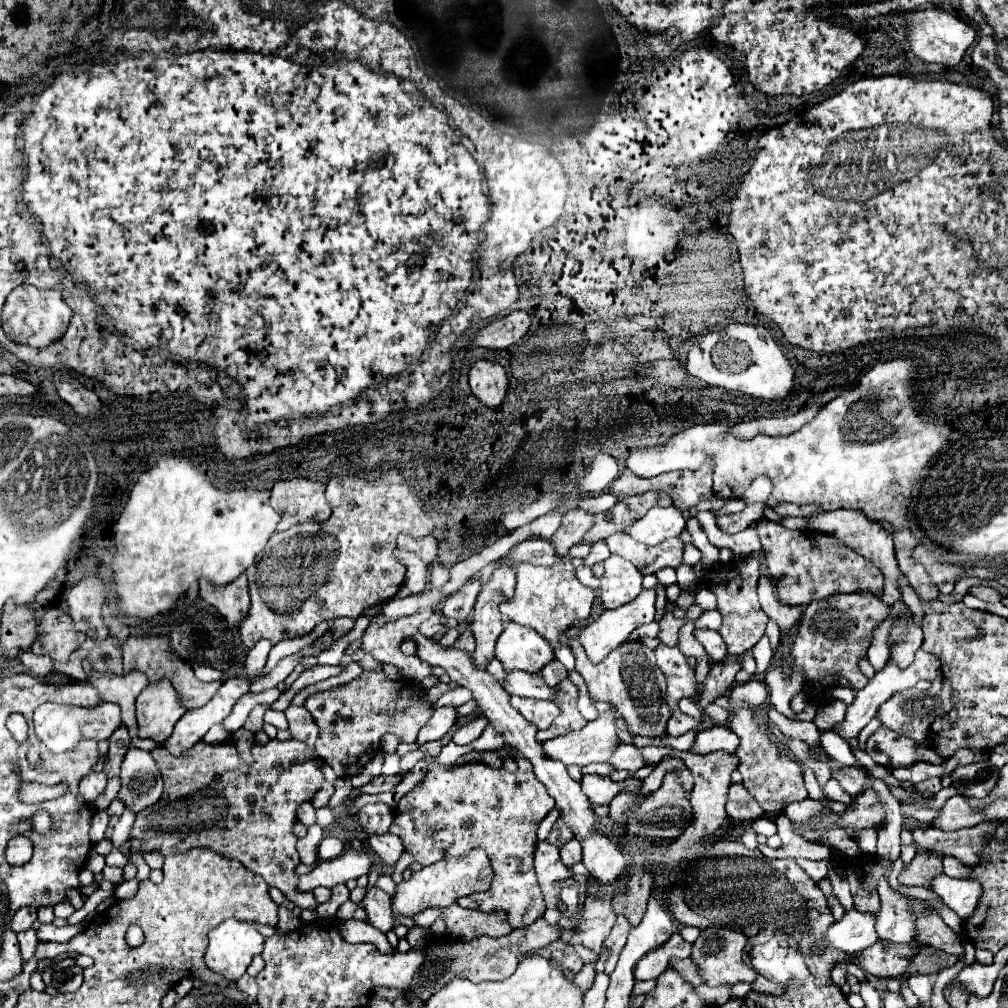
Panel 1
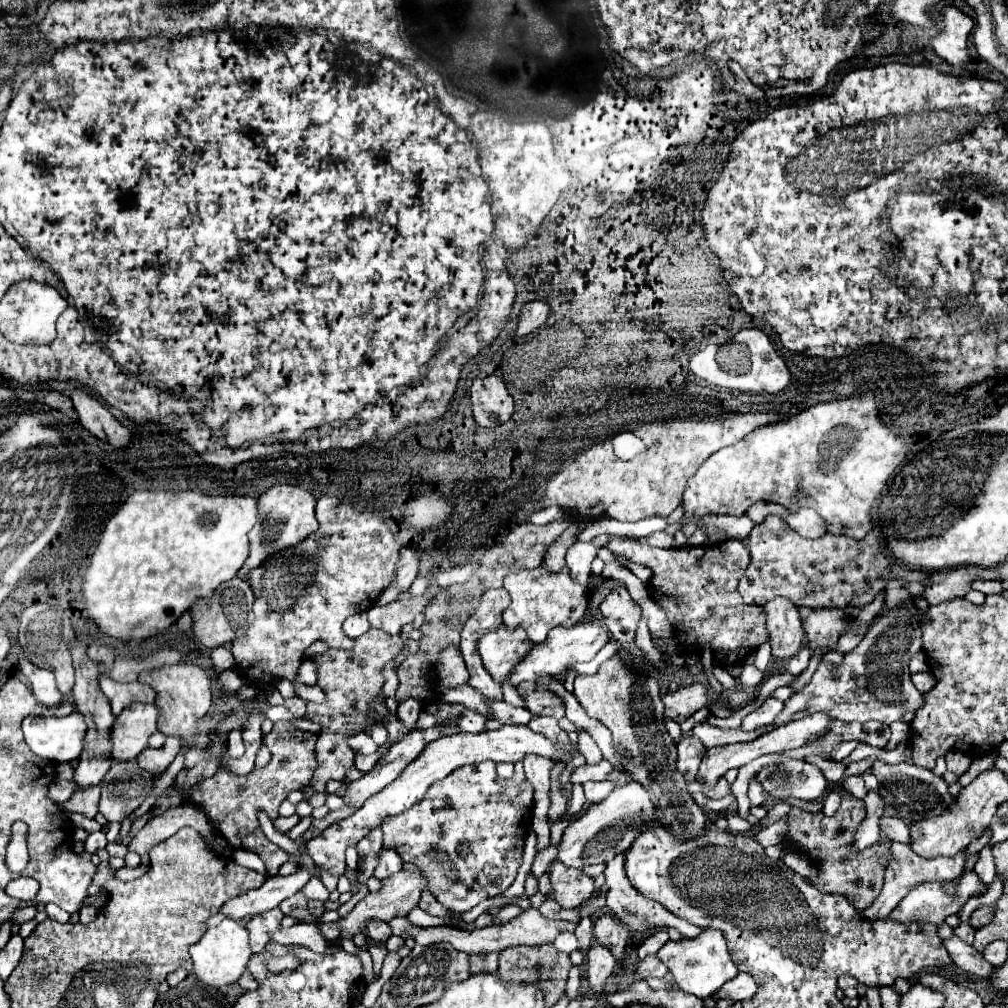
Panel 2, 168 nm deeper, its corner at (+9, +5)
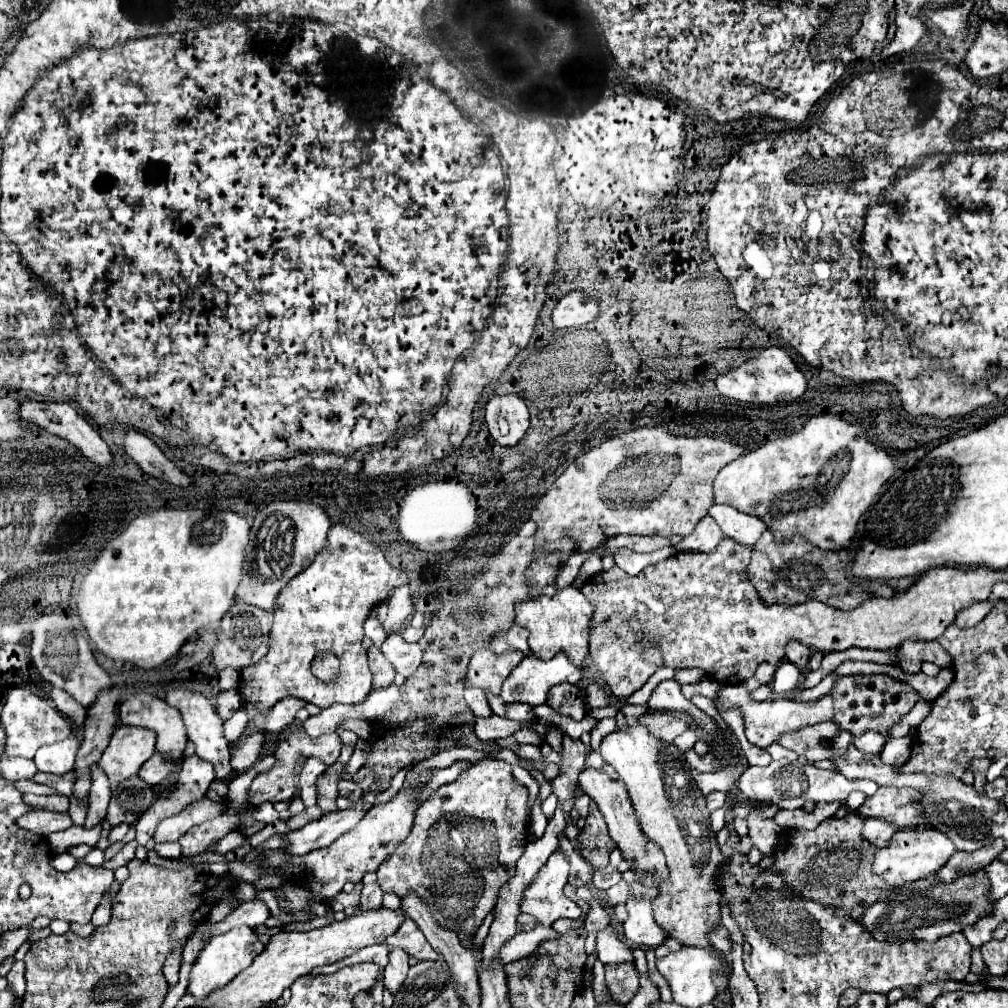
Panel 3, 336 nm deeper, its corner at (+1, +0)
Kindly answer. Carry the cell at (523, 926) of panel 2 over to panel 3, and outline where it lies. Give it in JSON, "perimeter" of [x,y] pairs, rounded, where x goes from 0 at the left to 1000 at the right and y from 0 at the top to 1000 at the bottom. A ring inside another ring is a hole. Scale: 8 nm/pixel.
{"perimeter":[[[407,911],[401,913],[401,917],[395,921],[395,925],[391,925],[391,929],[387,929],[387,933],[383,933],[383,937],[389,940],[401,940],[407,948],[413,948],[415,952],[437,950],[437,946],[425,937],[419,923]]]}

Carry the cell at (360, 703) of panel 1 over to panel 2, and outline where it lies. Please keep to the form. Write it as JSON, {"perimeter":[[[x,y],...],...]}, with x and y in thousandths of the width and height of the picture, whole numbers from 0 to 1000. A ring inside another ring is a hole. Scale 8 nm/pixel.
{"perimeter":[[[367,622],[359,632],[352,634],[350,644],[325,643],[321,648],[308,652],[315,658],[313,680],[319,682],[319,686],[325,691],[323,697],[319,699],[306,699],[306,707],[304,707],[306,713],[319,717],[319,725],[313,735],[315,763],[312,765],[312,777],[308,777],[312,785],[321,787],[323,777],[327,773],[341,773],[341,767],[351,759],[351,745],[343,739],[343,733],[347,729],[359,727],[361,719],[383,717],[383,709],[385,709],[383,701],[379,697],[375,699],[369,697],[371,697],[371,689],[375,689],[381,680],[379,664],[398,647],[399,640],[401,636],[397,630],[383,630],[381,626]],[[351,721],[355,725],[351,725]]]}

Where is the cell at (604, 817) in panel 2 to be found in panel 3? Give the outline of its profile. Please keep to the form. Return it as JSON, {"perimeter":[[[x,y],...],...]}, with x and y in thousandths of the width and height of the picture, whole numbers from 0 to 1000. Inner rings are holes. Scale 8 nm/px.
{"perimeter":[[[558,843],[550,845],[550,849],[546,849],[546,853],[538,859],[538,865],[530,871],[530,877],[522,883],[522,889],[518,891],[518,905],[528,907],[538,919],[546,919],[554,911],[574,911],[576,901],[560,889],[563,863],[565,857]]]}

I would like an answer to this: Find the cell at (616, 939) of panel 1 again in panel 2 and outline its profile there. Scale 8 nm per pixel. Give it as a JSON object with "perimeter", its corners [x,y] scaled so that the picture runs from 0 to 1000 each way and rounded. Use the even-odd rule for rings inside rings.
{"perimeter":[[[589,936],[583,941],[583,973],[585,973],[587,983],[597,985],[601,971],[609,963],[611,963],[611,951],[607,949],[607,945],[601,939]]]}

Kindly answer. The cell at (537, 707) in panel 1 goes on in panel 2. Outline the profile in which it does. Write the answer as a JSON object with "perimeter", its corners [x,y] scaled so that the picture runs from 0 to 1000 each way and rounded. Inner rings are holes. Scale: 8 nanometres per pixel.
{"perimeter":[[[532,676],[518,677],[513,685],[521,695],[522,703],[528,708],[552,713],[560,711],[560,695],[542,682],[535,681]]]}

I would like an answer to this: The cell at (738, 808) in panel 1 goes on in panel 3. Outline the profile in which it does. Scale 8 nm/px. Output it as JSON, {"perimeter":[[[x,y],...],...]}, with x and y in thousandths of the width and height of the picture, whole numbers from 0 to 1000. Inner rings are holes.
{"perimeter":[[[708,785],[700,791],[700,801],[704,806],[708,806],[720,798],[721,788],[715,785]]]}

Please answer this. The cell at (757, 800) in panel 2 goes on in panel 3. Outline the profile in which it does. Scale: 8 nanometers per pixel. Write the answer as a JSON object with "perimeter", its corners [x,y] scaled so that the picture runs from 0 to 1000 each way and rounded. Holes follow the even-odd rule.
{"perimeter":[[[746,808],[740,812],[742,821],[744,821],[744,831],[746,837],[756,845],[756,847],[766,847],[768,841],[772,839],[772,829],[776,821],[766,813],[766,812],[756,812],[752,808]]]}

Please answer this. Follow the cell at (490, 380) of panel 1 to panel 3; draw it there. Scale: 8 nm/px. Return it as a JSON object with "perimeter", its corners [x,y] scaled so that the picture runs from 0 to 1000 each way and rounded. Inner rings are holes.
{"perimeter":[[[512,391],[490,393],[480,403],[480,417],[496,442],[510,442],[524,427],[522,399]]]}

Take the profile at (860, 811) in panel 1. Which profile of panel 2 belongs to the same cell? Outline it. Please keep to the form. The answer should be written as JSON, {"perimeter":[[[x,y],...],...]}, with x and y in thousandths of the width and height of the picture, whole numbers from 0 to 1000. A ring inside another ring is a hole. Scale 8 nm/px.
{"perimeter":[[[837,787],[831,805],[825,811],[796,803],[786,803],[782,809],[784,822],[780,826],[782,842],[798,848],[812,864],[812,870],[802,872],[804,878],[808,878],[815,886],[837,888],[853,904],[863,900],[863,896],[867,896],[867,892],[873,888],[877,876],[877,864],[879,864],[879,858],[873,856],[873,852],[879,854],[883,852],[881,844],[841,844],[847,834],[847,826],[851,818],[857,814],[857,811],[859,811],[857,797]]]}

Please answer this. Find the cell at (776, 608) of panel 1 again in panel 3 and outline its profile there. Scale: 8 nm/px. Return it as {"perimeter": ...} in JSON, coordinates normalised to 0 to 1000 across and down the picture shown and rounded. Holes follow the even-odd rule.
{"perimeter":[[[786,635],[782,639],[780,639],[780,655],[790,659],[792,663],[800,663],[800,659],[802,659],[802,655],[806,651],[806,643],[800,641],[800,639],[792,639],[790,635]]]}

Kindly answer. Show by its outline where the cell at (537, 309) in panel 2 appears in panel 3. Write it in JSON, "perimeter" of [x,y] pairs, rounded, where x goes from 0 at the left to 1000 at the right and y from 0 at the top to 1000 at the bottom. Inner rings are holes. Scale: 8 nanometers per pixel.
{"perimeter":[[[565,290],[548,308],[548,323],[550,325],[577,323],[587,319],[591,312],[593,312],[593,304],[589,298],[579,296],[575,290]]]}

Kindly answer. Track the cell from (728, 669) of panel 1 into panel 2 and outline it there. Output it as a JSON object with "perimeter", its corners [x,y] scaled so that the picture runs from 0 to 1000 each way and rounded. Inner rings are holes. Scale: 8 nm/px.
{"perimeter":[[[696,678],[681,680],[669,688],[661,688],[657,695],[659,695],[659,713],[677,717],[702,697],[702,682]]]}

